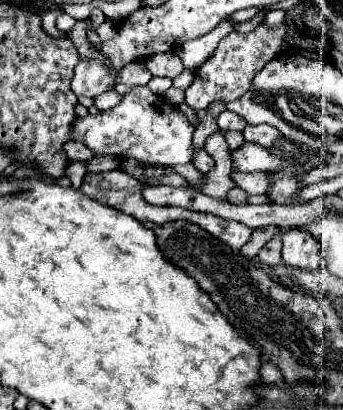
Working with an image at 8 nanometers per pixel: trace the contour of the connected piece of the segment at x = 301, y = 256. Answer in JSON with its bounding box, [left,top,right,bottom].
[282,227,324,271]

